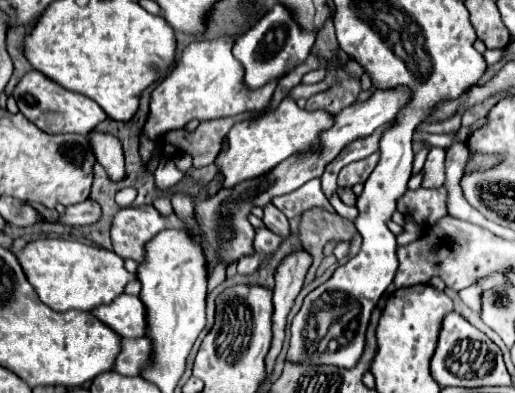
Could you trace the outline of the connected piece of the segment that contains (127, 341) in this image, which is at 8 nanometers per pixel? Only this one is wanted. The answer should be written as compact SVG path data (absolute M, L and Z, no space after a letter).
M122 338L120 340L120 354L116 356L112 370L118 374L124 374L124 376L138 376L140 364L148 364L148 348L150 348L148 338Z

